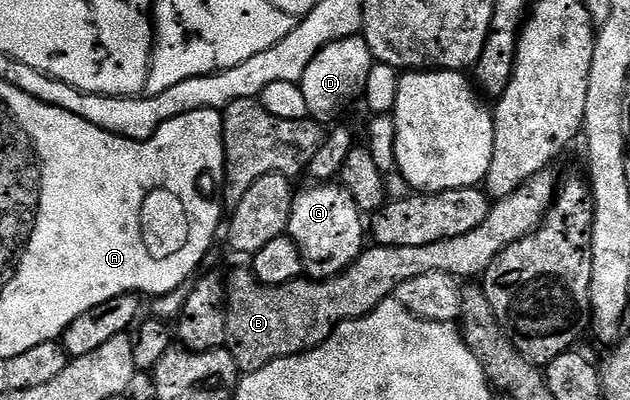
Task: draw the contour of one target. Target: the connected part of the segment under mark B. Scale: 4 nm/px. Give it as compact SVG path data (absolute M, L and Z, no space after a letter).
M555 168L538 171L514 195L499 198L489 208L482 227L455 239L438 239L426 247L365 248L359 259L336 277L325 281L301 279L285 285L264 285L251 268L236 269L226 277L227 349L244 373L253 373L278 359L316 349L344 321L353 321L372 313L395 294L406 279L442 271L457 279L483 278L484 272L518 239L526 239L544 221L558 192Z

